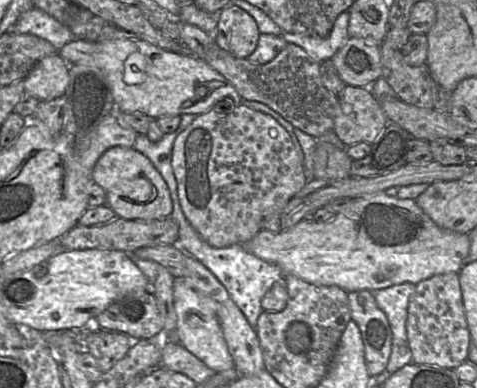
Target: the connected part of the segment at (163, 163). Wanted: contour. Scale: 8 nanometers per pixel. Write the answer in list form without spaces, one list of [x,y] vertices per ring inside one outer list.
[[[193,114],[182,115],[178,128],[170,134],[165,134],[163,138],[157,142],[150,141],[146,135],[137,134],[133,145],[135,150],[142,153],[151,161],[166,184],[168,183],[172,200],[178,197],[177,182],[171,164],[173,144],[177,136],[183,132],[195,118],[196,116]]]

